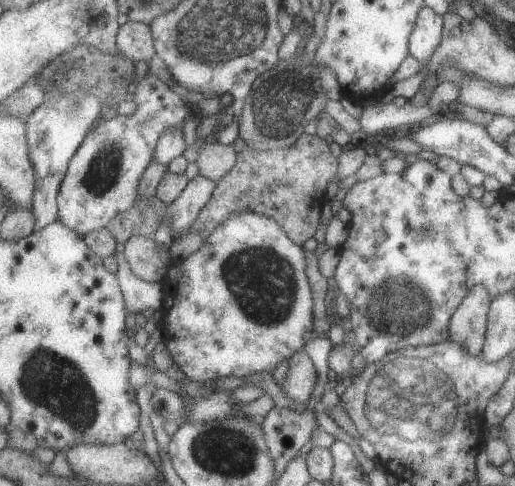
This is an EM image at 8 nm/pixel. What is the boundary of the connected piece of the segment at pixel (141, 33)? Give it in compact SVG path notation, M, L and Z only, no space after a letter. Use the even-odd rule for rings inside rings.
M131 20L125 23L118 43L121 51L136 61L150 61L158 54L153 26L144 22Z

